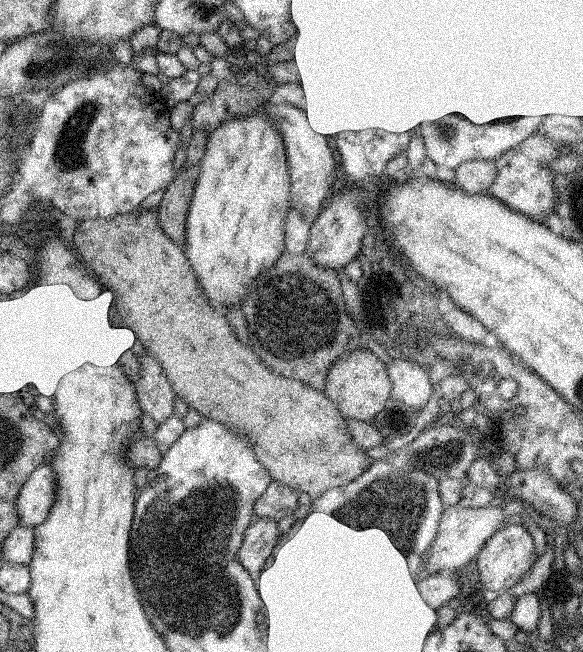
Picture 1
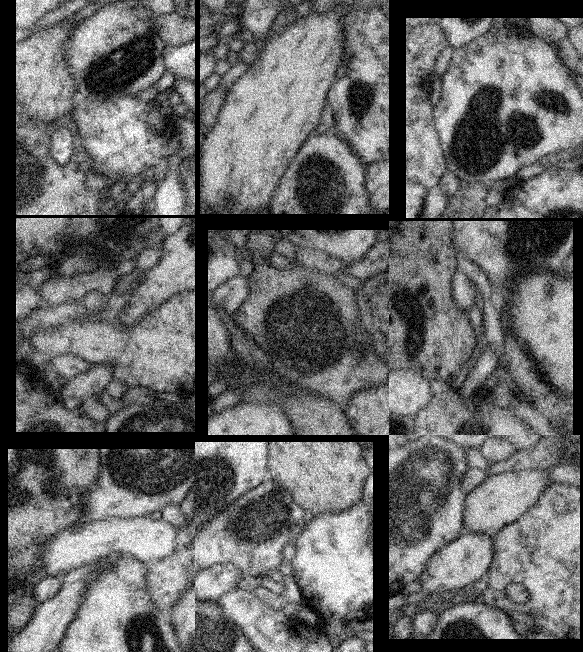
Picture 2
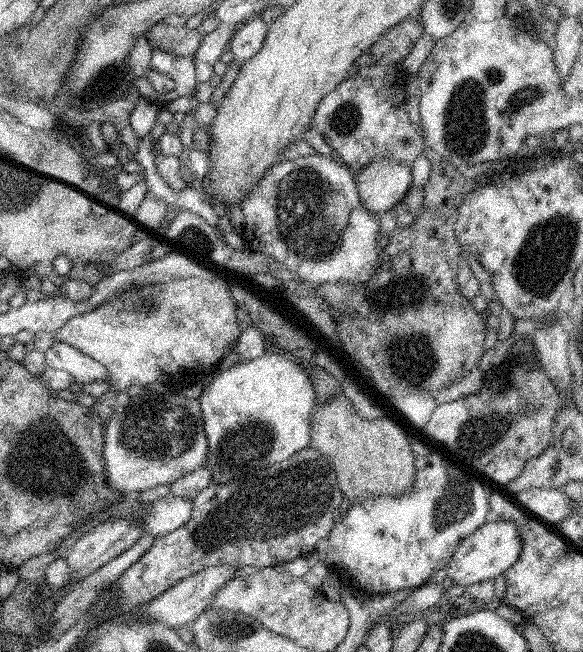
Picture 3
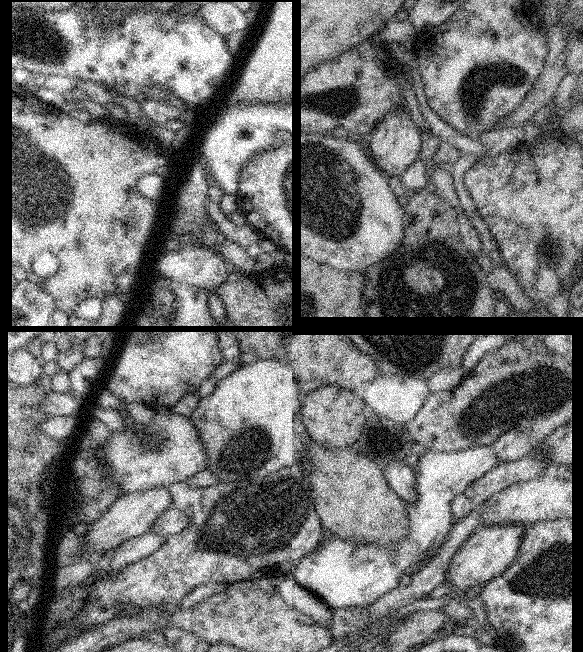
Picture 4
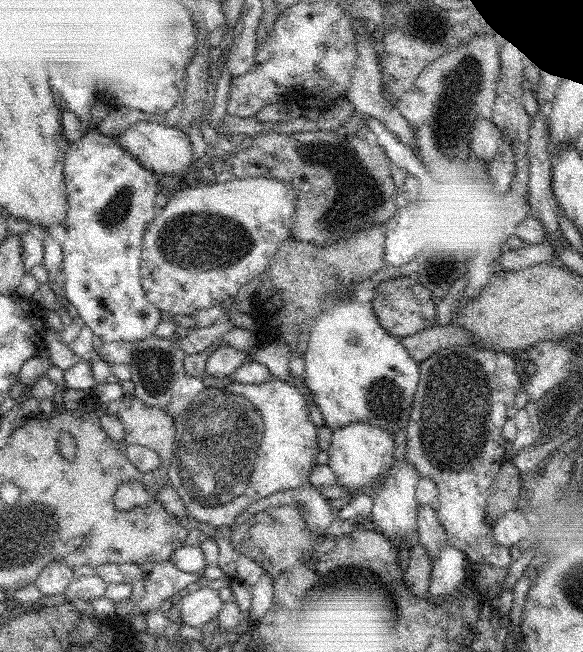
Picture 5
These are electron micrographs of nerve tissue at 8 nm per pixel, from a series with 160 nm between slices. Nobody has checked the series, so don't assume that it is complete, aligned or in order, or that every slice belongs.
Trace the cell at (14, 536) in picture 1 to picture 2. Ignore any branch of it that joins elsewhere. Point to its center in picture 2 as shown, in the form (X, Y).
(142, 537)

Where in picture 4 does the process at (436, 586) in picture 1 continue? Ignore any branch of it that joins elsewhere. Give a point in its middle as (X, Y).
(487, 554)

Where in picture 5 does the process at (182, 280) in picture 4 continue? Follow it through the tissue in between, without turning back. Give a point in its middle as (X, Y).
(224, 362)

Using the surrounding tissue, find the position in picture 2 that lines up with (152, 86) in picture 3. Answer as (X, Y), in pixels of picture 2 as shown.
(175, 72)

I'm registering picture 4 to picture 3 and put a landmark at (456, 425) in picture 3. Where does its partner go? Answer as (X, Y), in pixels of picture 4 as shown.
(445, 413)

